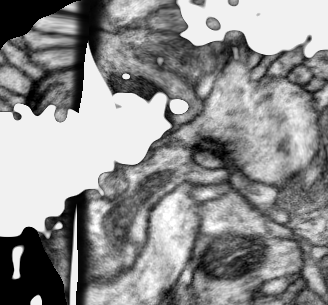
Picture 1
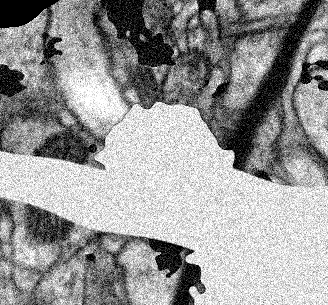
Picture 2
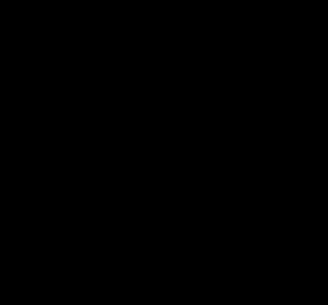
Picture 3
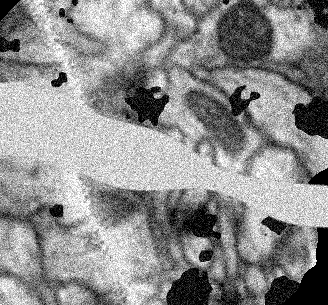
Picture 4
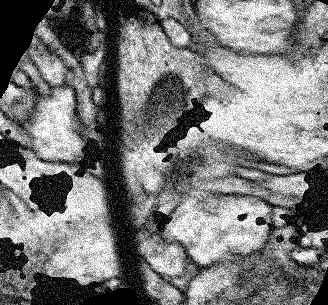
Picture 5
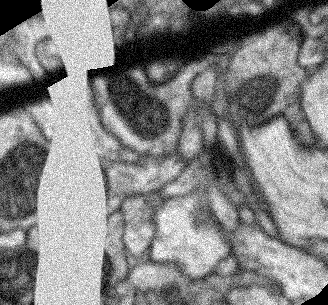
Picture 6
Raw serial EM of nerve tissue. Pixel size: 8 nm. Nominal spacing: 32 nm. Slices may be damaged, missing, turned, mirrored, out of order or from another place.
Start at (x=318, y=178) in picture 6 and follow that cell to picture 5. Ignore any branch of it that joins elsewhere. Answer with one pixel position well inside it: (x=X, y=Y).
(x=296, y=131)

